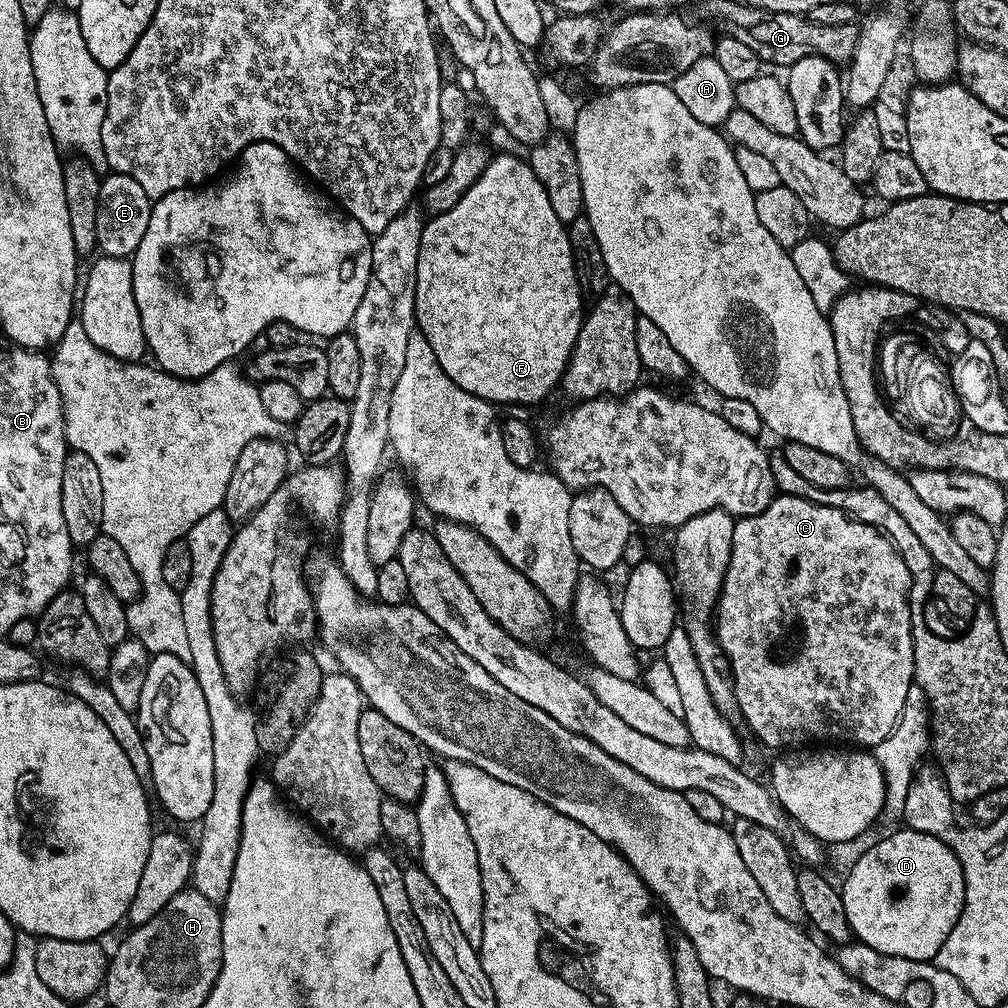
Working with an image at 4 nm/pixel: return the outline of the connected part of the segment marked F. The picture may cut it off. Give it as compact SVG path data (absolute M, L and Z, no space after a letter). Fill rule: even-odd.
M493 155L484 173L465 190L462 198L458 198L458 202L450 206L446 214L431 217L424 225L416 271L416 328L429 342L430 350L434 350L442 370L446 370L446 374L454 383L462 386L462 390L488 401L493 406L510 404L536 406L539 400L544 400L551 394L555 384L557 387L563 381L564 371L574 342L580 333L580 327L584 324L585 315L586 301L580 293L580 279L576 273L576 259L570 246L568 230L558 218L558 214L554 214L554 209L550 206L550 197L546 195L542 182L538 182L527 159Z

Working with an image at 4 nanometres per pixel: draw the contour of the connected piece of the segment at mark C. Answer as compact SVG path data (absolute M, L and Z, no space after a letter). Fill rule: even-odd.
M777 494L773 496L770 506L766 506L766 510L736 520L730 566L726 570L720 600L714 609L716 640L732 671L732 692L736 695L736 704L749 728L766 747L792 750L795 744L841 740L844 746L863 746L872 750L892 733L902 714L902 706L906 706L906 694L910 694L910 686L916 675L909 600L911 582L912 575L892 541L874 526L852 519L849 513L840 508L815 504L806 498Z

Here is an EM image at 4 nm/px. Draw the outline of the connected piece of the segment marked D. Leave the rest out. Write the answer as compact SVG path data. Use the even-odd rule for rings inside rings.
M901 827L901 832L884 836L872 844L852 864L848 877L842 883L840 897L846 906L846 918L852 935L859 943L881 951L884 955L901 958L935 961L942 942L950 938L950 930L958 922L964 909L964 875L962 866L949 844L943 844L937 836L927 836L912 828Z

